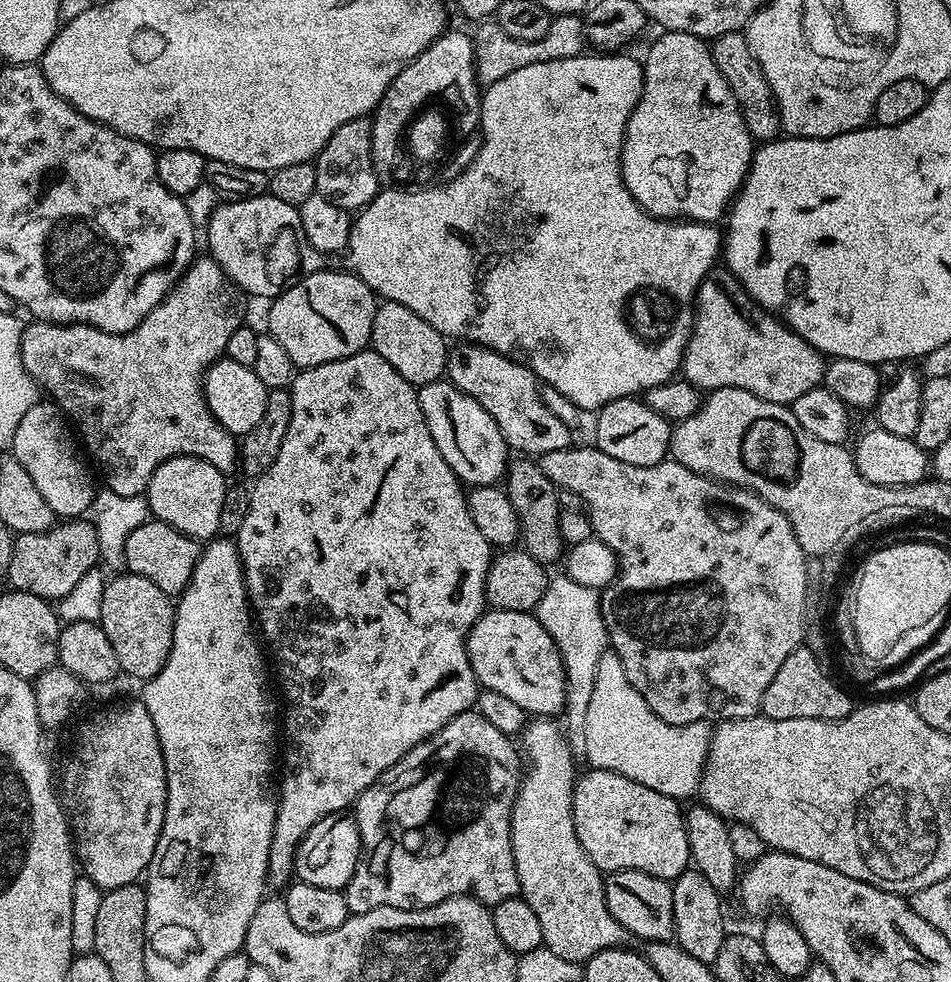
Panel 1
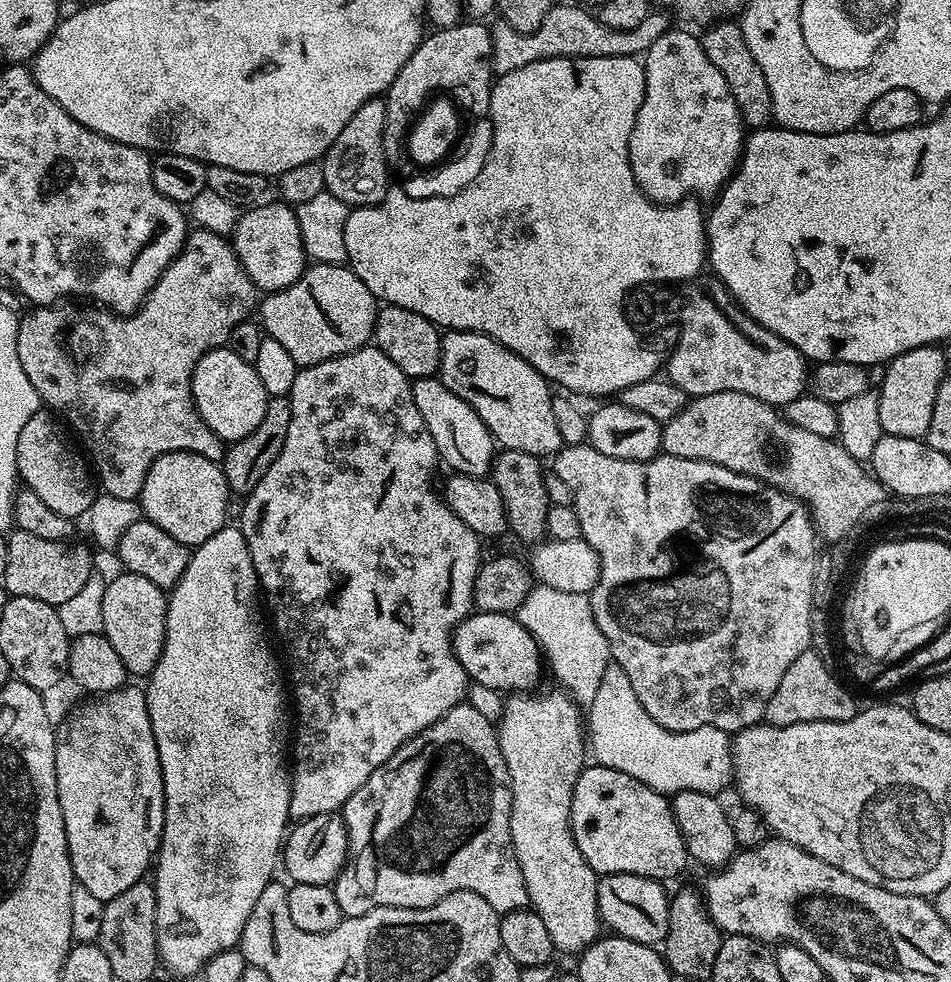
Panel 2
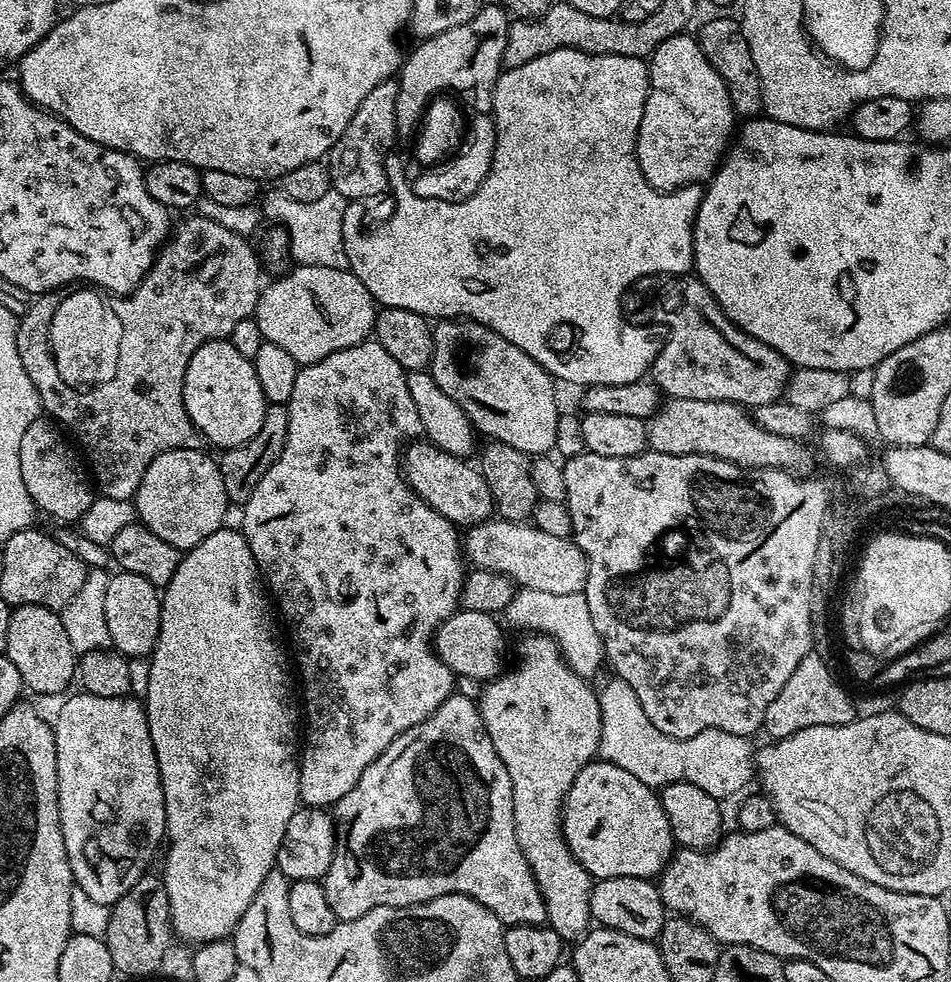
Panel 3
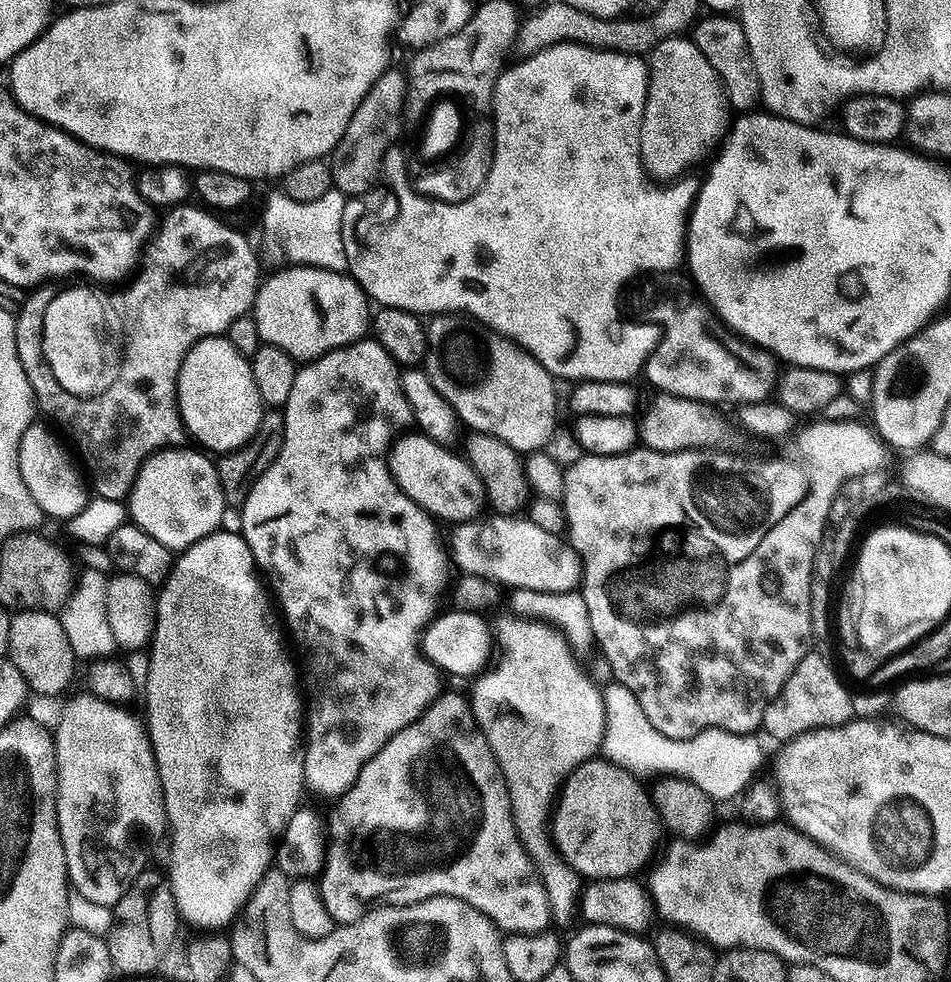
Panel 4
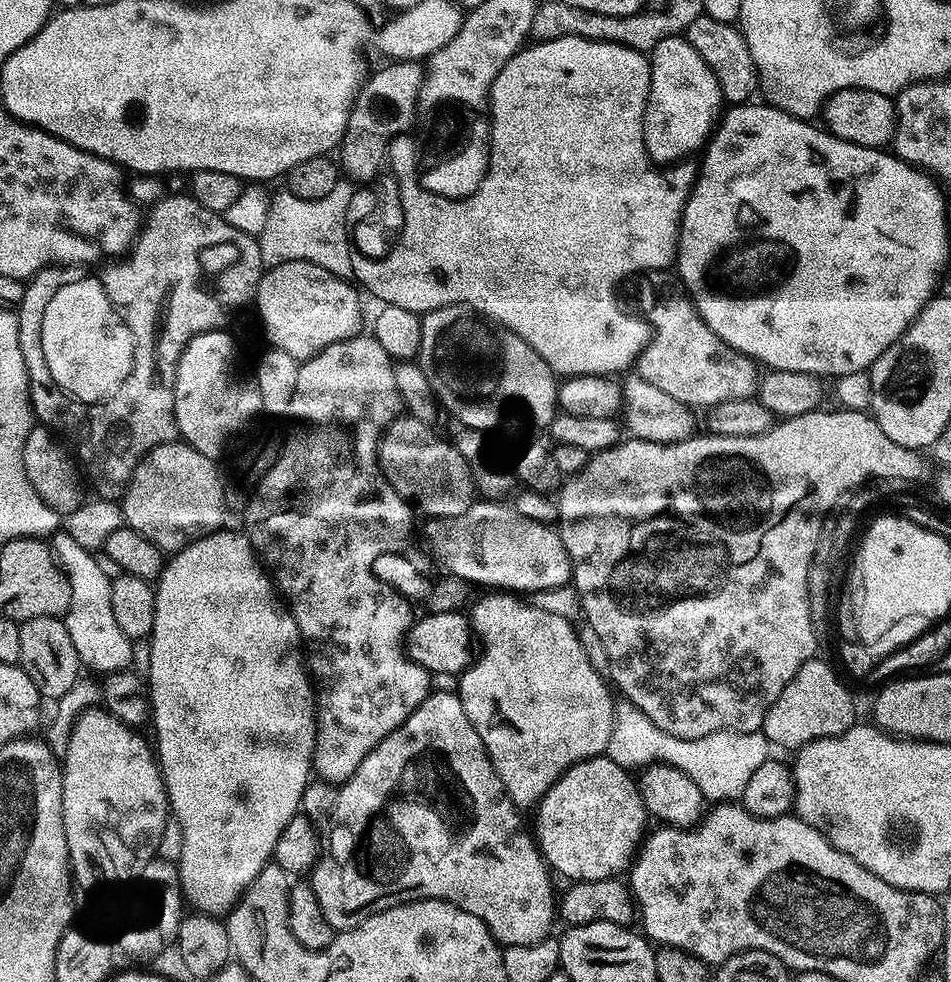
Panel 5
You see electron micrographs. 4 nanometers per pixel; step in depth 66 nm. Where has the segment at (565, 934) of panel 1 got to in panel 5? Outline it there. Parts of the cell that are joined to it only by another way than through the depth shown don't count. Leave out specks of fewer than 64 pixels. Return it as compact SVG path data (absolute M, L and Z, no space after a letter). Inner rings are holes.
M492 590L487 594L489 596L482 597L476 605L473 603L471 605L471 608L473 607L472 612L470 611L470 627L478 637L479 647L480 644L484 647L484 653L481 656L479 653L478 659L459 673L460 688L458 687L458 695L466 710L466 718L470 718L470 722L474 722L474 730L478 730L478 738L482 738L490 762L494 766L498 778L502 778L502 782L506 786L508 797L513 800L517 809L525 810L524 808L528 807L531 809L540 803L541 798L550 790L550 786L554 786L554 782L558 782L558 778L562 778L565 770L572 768L578 762L589 760L591 756L607 753L610 734L614 730L614 718L616 717L616 704L614 699L612 700L613 689L602 672L602 677L600 677L599 670L592 665L592 660L588 657L588 652L584 649L579 634L572 629L573 621L569 617L559 616L548 610L540 609L533 602L529 602L527 599L507 590Z

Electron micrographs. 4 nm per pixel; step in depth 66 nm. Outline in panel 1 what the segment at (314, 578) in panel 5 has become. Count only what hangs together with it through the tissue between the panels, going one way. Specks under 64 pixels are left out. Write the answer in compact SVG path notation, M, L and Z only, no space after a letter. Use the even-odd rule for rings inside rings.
M365 350L358 354L350 354L350 358L342 358L334 362L326 362L322 366L314 366L313 368L297 371L293 375L290 391L292 393L290 430L286 430L286 438L282 438L282 447L278 449L278 458L274 458L274 462L270 462L268 470L260 476L255 477L253 484L256 485L252 488L252 497L248 500L248 509L244 512L244 521L240 524L240 533L235 533L234 536L236 549L240 551L240 561L244 567L244 585L248 591L248 602L251 611L254 613L254 620L258 625L259 635L262 637L263 643L270 653L271 663L272 660L276 663L276 676L280 679L281 690L284 691L284 716L282 712L284 777L281 778L280 784L278 780L276 821L274 822L274 834L272 835L270 854L268 855L268 884L271 887L281 887L280 889L283 889L293 879L296 866L296 847L300 845L302 838L310 830L310 826L314 826L314 822L318 822L335 812L351 809L355 805L357 798L383 772L390 770L396 764L400 763L400 760L407 752L414 750L417 746L424 743L434 733L440 732L442 726L446 726L446 722L450 722L455 716L461 716L461 714L469 711L475 705L472 703L476 700L478 685L474 670L470 666L470 658L468 657L468 631L476 624L478 617L484 615L486 611L486 601L484 598L486 574L494 559L492 545L486 542L486 538L482 538L482 534L478 531L478 526L474 526L474 518L470 518L465 485L456 477L454 470L450 470L446 458L442 458L442 454L438 454L438 446L434 446L434 438L430 438L430 426L426 426L426 418L422 414L419 391L417 391L413 384L406 382L406 378L402 378L402 374L398 374L398 370L394 370L394 366L390 366L390 362L386 362L386 358L382 358L379 354L371 350Z

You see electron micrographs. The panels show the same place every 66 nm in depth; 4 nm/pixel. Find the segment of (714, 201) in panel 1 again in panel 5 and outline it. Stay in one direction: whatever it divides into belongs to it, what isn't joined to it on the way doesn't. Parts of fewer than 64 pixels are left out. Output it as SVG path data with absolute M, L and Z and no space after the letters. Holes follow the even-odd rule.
M677 34L658 42L650 53L650 90L644 111L644 141L646 150L653 164L657 166L670 166L675 162L683 161L691 152L699 153L707 145L714 125L722 115L722 97L718 78L714 78L714 70L702 62L702 54L690 46L690 42L683 35Z

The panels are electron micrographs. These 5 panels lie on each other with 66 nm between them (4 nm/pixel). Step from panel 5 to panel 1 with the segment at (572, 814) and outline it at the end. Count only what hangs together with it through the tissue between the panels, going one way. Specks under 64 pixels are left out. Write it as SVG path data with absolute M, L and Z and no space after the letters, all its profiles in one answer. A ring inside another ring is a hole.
M592 768L584 777L581 775L577 779L576 787L572 790L572 813L578 842L582 842L582 850L586 850L590 862L594 862L594 866L600 869L601 873L638 870L671 882L689 867L688 839L684 825L685 809L681 801L666 794L658 794L658 790L642 786L642 782L634 782L610 770Z

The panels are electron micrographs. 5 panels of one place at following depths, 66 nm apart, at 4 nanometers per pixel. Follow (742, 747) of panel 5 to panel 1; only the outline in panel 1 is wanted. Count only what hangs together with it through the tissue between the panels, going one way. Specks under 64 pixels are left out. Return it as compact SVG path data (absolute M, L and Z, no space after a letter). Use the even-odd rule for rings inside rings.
M607 650L602 654L586 713L585 754L592 768L617 772L634 782L642 782L642 786L650 786L650 790L658 790L658 794L684 802L687 796L697 795L713 731L713 725L707 720L682 726L662 722L646 706L646 696L630 686L620 652Z

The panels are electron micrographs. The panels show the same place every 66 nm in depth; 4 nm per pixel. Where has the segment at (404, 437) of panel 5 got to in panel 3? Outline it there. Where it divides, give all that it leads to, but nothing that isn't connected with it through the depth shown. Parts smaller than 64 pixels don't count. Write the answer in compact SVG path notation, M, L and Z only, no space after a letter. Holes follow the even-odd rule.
M413 442L403 453L402 471L409 486L438 514L454 525L471 526L484 523L494 509L490 486L486 486L479 467L471 468L468 463L467 459L446 454L431 442Z

